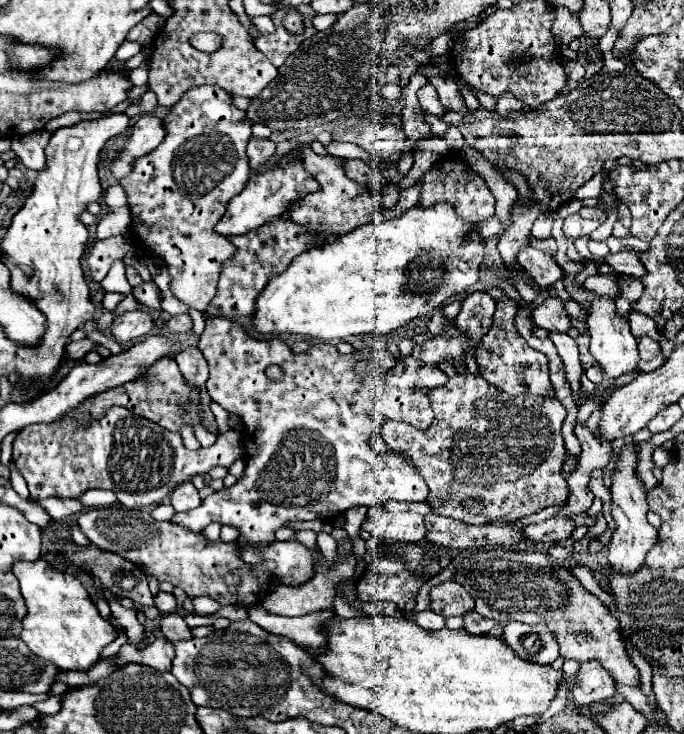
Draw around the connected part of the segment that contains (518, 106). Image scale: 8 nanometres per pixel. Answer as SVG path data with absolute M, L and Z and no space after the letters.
M503 94L503 96L497 100L495 110L497 110L501 116L507 116L509 112L523 110L523 102L521 102L521 100L517 100L513 94Z

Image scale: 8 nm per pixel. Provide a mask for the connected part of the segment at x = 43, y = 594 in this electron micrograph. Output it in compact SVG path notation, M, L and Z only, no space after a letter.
M41 558L35 562L13 564L13 574L19 578L21 594L29 610L21 632L21 640L25 640L29 650L55 664L59 670L87 672L97 664L101 650L117 638L117 630L99 616L83 582L75 574L63 572L57 564Z

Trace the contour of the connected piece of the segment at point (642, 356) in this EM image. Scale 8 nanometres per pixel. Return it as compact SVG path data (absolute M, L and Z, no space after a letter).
M641 336L639 338L639 370L651 372L651 370L657 370L661 364L663 364L663 354L661 354L659 342L653 340L651 336Z

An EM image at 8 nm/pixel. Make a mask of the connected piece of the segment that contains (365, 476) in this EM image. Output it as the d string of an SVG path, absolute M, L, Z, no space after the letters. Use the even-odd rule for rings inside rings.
M207 318L205 330L203 330L203 334L201 334L197 346L201 348L201 352L203 352L203 356L205 356L205 360L207 360L207 364L209 364L207 392L209 392L211 400L217 402L219 406L223 406L227 412L237 414L237 416L243 420L243 426L245 426L245 428L243 428L241 436L243 436L247 466L245 466L243 476L241 476L231 488L225 488L225 490L219 490L219 492L215 492L215 494L209 494L209 496L201 502L201 506L197 506L197 508L193 508L193 510L189 510L189 512L185 512L185 514L175 514L173 520L171 520L173 524L179 524L179 526L183 526L185 530L191 530L191 532L195 532L195 534L203 532L211 522L217 522L217 524L221 524L221 526L233 526L233 528L239 530L237 544L239 544L241 560L243 560L245 564L259 564L259 562L263 560L265 548L271 546L271 544L275 542L275 532L277 532L279 528L285 528L285 526L291 524L291 522L303 522L303 520L315 520L315 518L319 518L319 520L333 520L333 518L341 516L345 510L349 510L349 508L353 508L353 506L369 506L369 508L371 508L371 506L381 506L381 504L387 502L387 500L423 502L423 500L427 498L429 486L425 484L425 480L423 480L423 476L417 472L417 468L411 468L411 484L381 484L381 454L375 452L375 450L371 448L371 444L369 444L371 436L377 432L377 422L375 422L375 418L373 418L373 414L371 414L373 402L375 402L375 400L373 400L373 392L365 390L365 388L355 380L355 372L353 372L355 358L353 358L351 354L343 356L343 354L337 352L337 348L335 348L333 344L321 342L321 344L311 346L311 350L309 350L307 354L295 356L295 354L291 352L291 348L289 348L285 342L281 342L279 338L269 340L269 342L253 340L253 338L249 338L249 336L245 334L245 330L241 328L241 324L237 324L235 320L229 320L229 318ZM269 364L279 364L279 366L285 370L285 378L279 380L279 382L269 380L269 378L265 376L265 368L267 368Z

